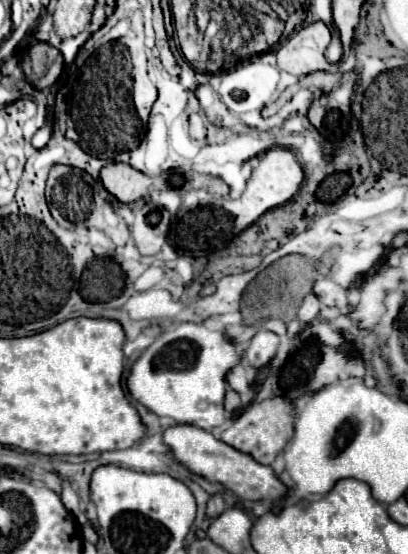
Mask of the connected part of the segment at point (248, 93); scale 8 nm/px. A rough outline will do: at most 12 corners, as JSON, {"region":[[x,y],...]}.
{"region":[[275,51],[243,59],[221,75],[231,113],[275,99]]}

